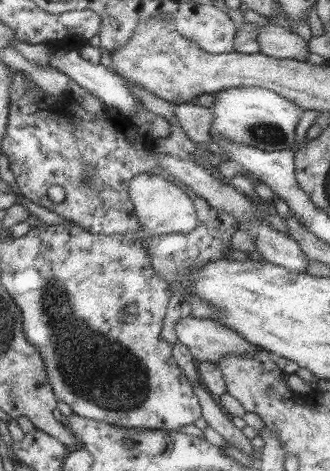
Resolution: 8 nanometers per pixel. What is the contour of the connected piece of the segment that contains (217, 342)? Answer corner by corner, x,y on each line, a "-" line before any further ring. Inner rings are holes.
179,319
175,324
175,339
191,353
193,362
217,364
223,356
242,356
257,350
257,347
247,343
241,336
211,319

